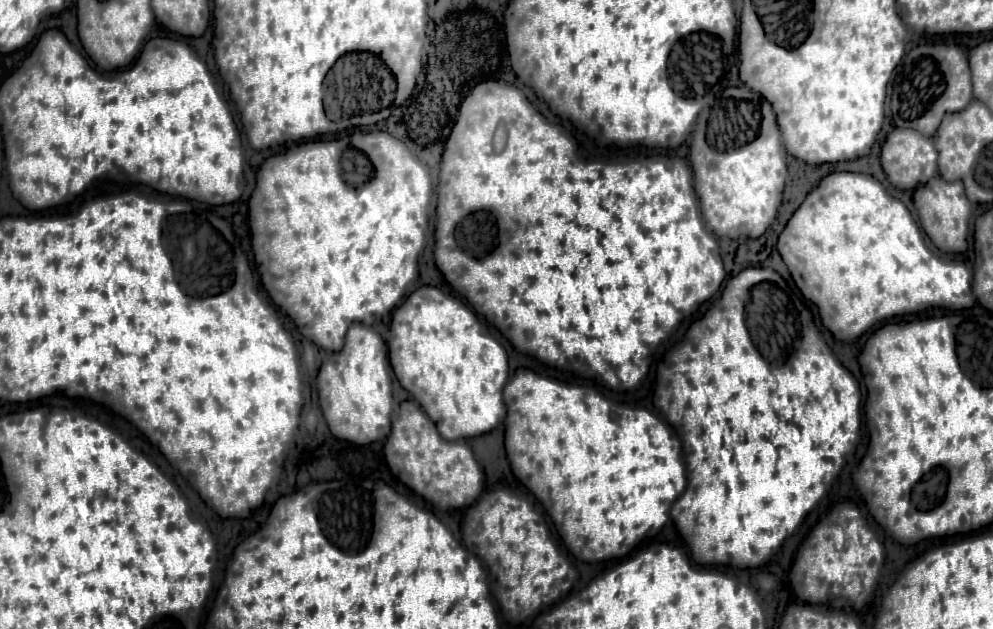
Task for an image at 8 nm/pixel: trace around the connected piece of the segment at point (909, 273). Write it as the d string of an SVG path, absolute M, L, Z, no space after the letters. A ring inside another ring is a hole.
M836 172L826 176L794 212L776 248L802 296L818 306L822 324L842 342L854 342L874 326L896 316L920 314L930 308L966 310L974 306L972 272L962 262L944 262L934 256L926 248L908 208L866 174Z

